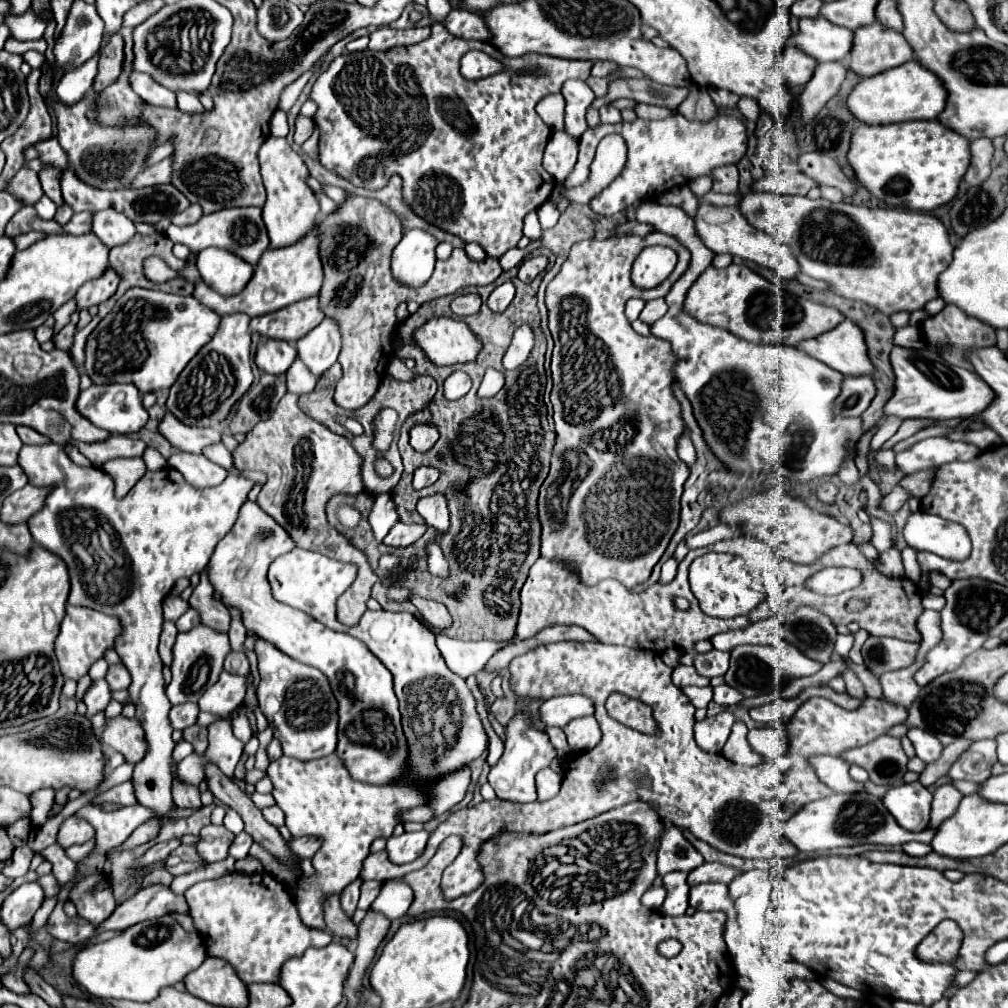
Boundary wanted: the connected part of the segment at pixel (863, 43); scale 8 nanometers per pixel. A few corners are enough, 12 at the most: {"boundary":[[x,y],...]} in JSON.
{"boundary":[[881,23],[853,33],[849,69],[873,77],[913,61],[901,33]]}

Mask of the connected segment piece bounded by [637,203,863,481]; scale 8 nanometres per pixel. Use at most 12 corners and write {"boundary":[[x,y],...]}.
{"boundary":[[677,205],[637,221],[691,251],[651,335],[703,439],[739,475],[855,461],[843,375],[795,347],[741,341],[681,313],[715,253]]}

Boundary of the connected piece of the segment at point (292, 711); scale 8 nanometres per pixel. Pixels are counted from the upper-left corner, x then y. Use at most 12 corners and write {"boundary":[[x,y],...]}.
{"boundary":[[263,639],[259,707],[283,755],[337,745],[327,677]]}

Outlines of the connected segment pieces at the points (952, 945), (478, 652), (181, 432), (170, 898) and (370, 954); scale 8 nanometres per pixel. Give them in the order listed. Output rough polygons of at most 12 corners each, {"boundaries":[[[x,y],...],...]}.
{"boundaries":[[[945,919],[917,947],[923,963],[957,961],[961,927]],[[437,635],[447,667],[467,679],[507,643]],[[165,411],[159,433],[177,449],[201,453],[221,441],[215,429],[189,427]],[[165,885],[139,889],[117,905],[101,931],[121,931],[171,911],[188,914],[186,900]],[[369,909],[359,925],[355,963],[347,981],[361,989],[377,945],[389,929],[383,915]]]}

